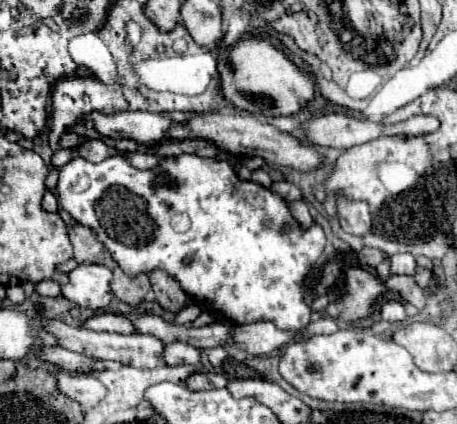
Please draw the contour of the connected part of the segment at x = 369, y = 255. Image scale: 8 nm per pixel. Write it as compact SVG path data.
M362 248L360 252L358 252L358 260L360 260L360 264L366 264L366 266L370 266L370 268L374 268L374 266L378 266L382 260L386 260L388 258L388 254L384 254L382 250L376 250L376 248Z

